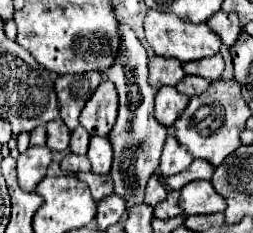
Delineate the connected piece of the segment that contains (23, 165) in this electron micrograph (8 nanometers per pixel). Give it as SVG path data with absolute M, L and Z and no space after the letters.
M28 147L18 157L18 183L24 191L34 191L36 185L46 177L52 161L48 147Z

